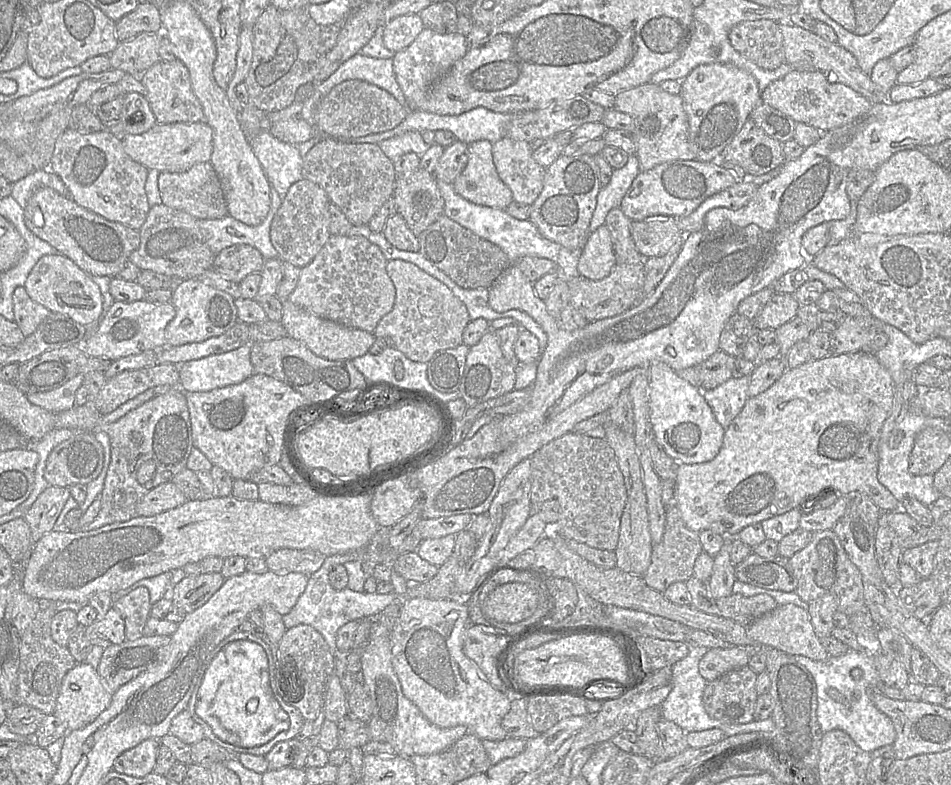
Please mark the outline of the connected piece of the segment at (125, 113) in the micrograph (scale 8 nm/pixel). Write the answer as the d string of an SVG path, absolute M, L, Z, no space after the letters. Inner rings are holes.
M135 92L124 95L119 121L124 127L124 135L143 134L157 124L147 98Z

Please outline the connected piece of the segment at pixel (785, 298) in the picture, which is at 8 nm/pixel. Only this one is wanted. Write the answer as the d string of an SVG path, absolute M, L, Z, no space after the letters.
M774 293L753 320L754 326L756 330L776 330L798 316L801 308L794 294Z

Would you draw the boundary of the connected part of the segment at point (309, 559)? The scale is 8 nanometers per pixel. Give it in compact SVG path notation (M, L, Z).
M282 548L265 558L268 569L278 575L315 573L327 557L315 550Z

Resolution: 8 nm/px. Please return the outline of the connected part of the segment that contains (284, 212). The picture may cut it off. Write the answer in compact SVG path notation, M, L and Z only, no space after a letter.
M308 179L290 186L270 228L270 239L280 260L303 268L315 258L330 237L330 203L324 189Z

